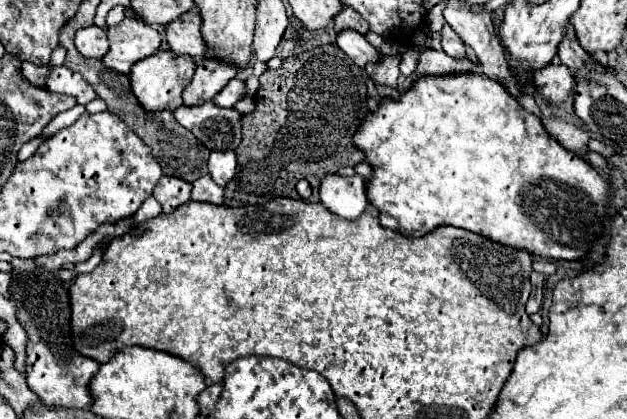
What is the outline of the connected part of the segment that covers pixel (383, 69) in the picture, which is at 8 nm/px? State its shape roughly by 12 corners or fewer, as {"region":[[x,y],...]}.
{"region":[[401,56],[367,64],[373,82],[397,88]]}

